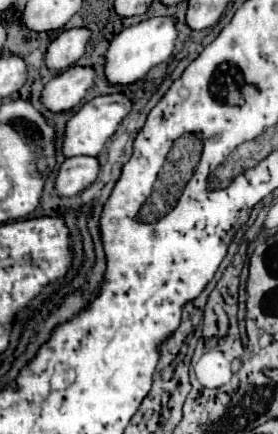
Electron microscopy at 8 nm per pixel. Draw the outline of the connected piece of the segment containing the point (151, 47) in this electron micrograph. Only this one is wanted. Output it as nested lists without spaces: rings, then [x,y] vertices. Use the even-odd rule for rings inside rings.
[[[163,16],[163,18],[149,18],[143,20],[135,26],[125,28],[123,32],[117,34],[117,38],[111,42],[109,50],[107,50],[107,64],[105,64],[105,76],[111,84],[133,84],[137,80],[141,80],[153,66],[165,62],[173,48],[175,48],[175,40],[177,40],[177,20],[171,16]]]

